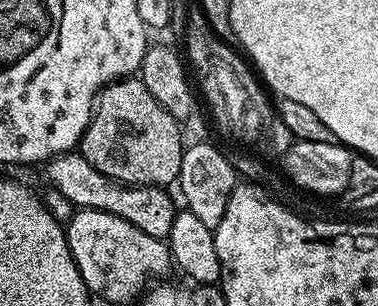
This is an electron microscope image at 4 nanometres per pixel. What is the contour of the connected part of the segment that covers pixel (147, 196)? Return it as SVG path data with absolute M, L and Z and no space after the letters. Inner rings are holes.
M79 151L65 152L62 156L55 156L47 161L48 180L53 189L60 191L77 209L93 208L114 214L118 218L126 218L138 230L146 230L146 234L167 237L172 220L178 211L177 205L172 205L172 200L167 196L163 187L151 188L150 186L122 186L116 180L106 178Z

